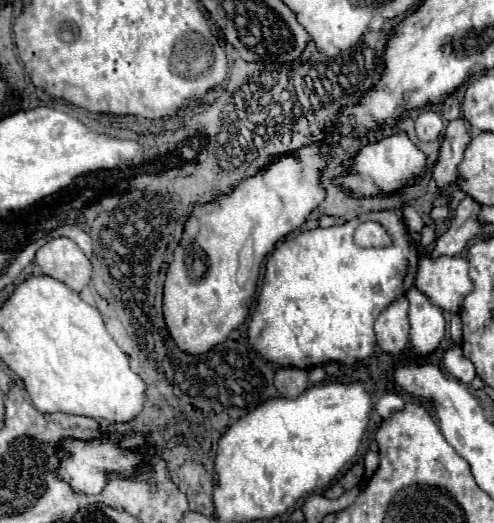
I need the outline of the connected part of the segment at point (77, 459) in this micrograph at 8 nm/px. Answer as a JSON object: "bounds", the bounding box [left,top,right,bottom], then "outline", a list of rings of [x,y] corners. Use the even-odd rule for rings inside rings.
{"bounds":[58,439,144,495],"outline":[[[68,439],[64,447],[68,449],[68,455],[64,455],[64,449],[58,449],[58,457],[60,457],[58,475],[62,479],[66,479],[72,485],[72,489],[86,493],[86,495],[94,495],[104,489],[106,471],[114,471],[120,475],[134,475],[136,467],[144,459],[144,455],[140,455],[138,451],[124,451],[124,449],[116,447],[116,443],[112,443],[110,439],[100,439],[100,441],[92,441],[92,443]]]}

